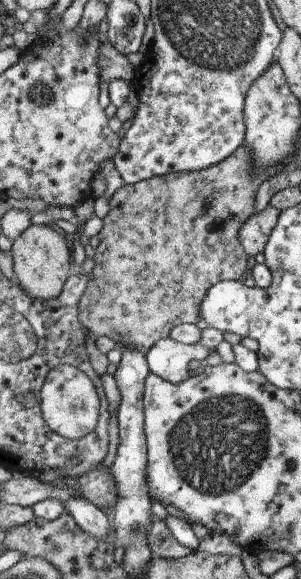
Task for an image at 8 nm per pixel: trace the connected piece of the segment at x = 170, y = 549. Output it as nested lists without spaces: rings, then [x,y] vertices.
[[[152,514],[152,524],[150,525],[147,541],[149,542],[153,557],[176,559],[188,556],[194,552],[186,548],[186,546],[182,546],[170,534],[170,530],[168,530],[168,526],[166,526],[164,520],[156,518],[154,514]]]

